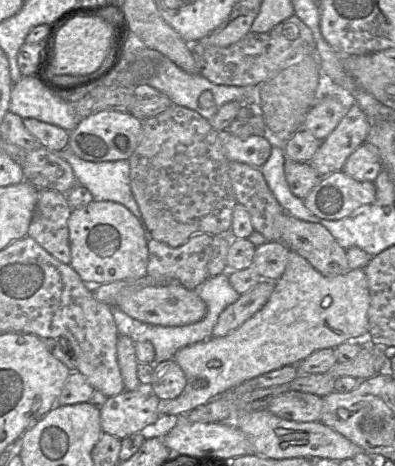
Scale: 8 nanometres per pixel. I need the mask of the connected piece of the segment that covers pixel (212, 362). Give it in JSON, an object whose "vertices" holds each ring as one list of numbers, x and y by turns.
{"vertices":[[290,251,286,270,283,273,283,275,275,282,274,290,268,302,261,310,259,310,254,316,252,316,250,319,244,322,235,331,224,337,209,338,205,341,186,346,176,352,173,359,182,368,186,376,187,384,184,390,182,391,182,393,178,397,174,399,159,400,158,408,160,415,162,416,185,415,186,413,195,409,196,407,207,404,209,401,218,397,222,393,225,393,226,391,235,388,236,386,242,384,245,381,251,380,262,374,279,369,287,365,297,365,299,362,306,359,309,355,311,355,315,351,326,348,336,348,347,341,360,341,365,338,368,338,367,335,368,335,369,306,370,306,370,295,368,289,368,281,365,276,364,269,353,269,344,275,328,277,318,272,306,259,301,257,299,254,297,254,294,251]]}

